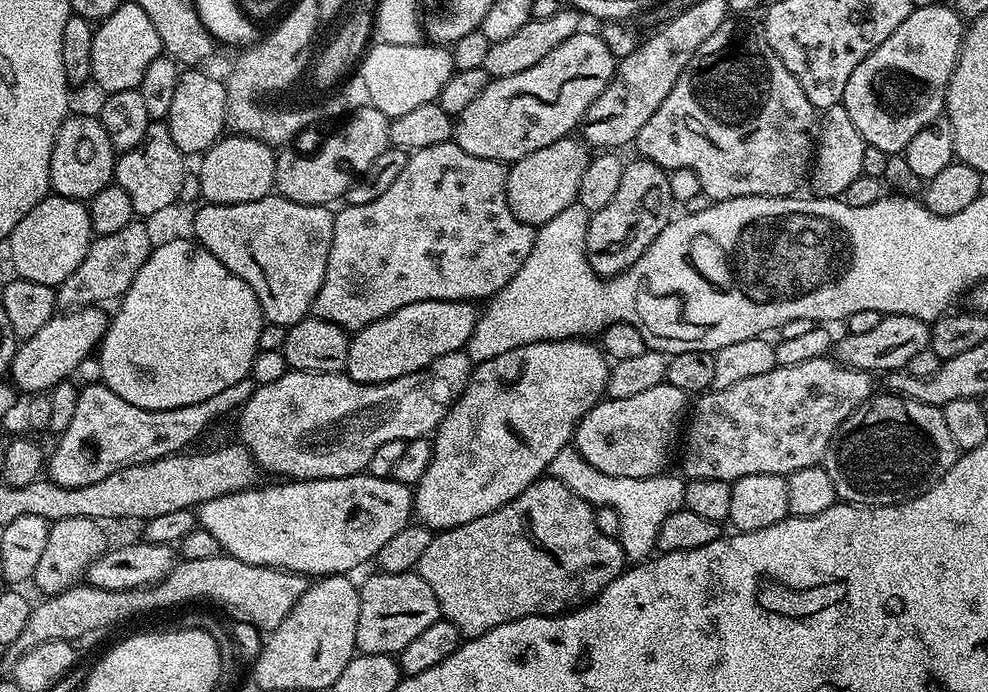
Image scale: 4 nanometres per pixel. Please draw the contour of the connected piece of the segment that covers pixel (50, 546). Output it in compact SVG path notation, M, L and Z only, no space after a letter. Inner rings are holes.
M62 518L49 523L46 547L39 557L38 566L35 567L31 579L40 594L57 596L77 587L85 579L89 566L110 547L104 528L105 525L101 521L90 518Z

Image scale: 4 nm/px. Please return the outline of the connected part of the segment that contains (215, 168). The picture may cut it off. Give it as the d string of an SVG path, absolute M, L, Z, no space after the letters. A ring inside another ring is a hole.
M228 134L199 157L200 192L209 204L241 204L273 195L277 149L254 137Z

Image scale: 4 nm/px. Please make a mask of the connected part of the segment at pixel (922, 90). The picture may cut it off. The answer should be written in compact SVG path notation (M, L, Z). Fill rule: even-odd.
M919 5L913 7L906 22L882 46L858 62L854 74L850 74L850 82L846 82L842 103L869 149L877 148L883 154L903 153L918 130L941 119L965 31L965 21L955 7Z

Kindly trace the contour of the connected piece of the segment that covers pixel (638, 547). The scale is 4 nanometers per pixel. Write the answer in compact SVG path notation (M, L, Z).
M575 446L563 448L558 450L558 454L554 454L554 462L550 462L547 475L570 486L570 490L574 490L574 494L578 494L578 498L582 498L587 504L618 510L620 523L618 539L625 557L632 562L643 562L653 555L662 522L666 522L670 514L684 507L685 481L679 475L676 477L661 474L650 478L626 478L602 474L602 470L594 470L594 466L590 466L590 462L582 458L582 454Z

